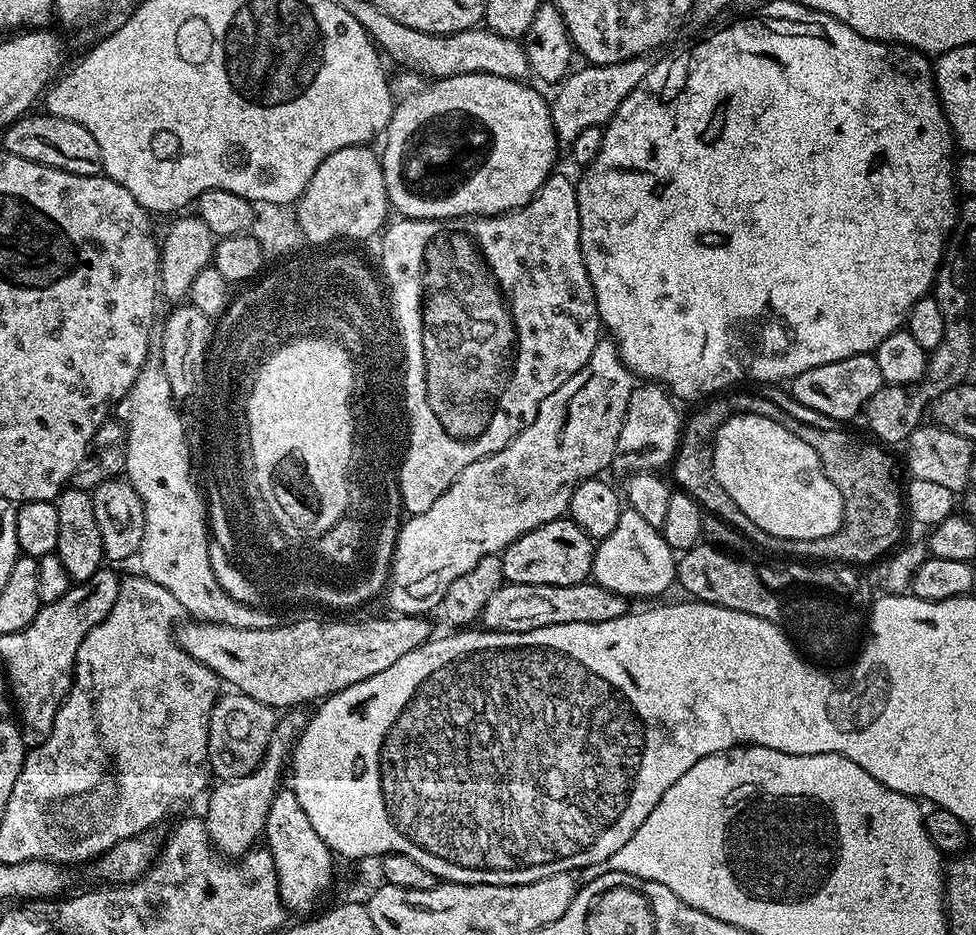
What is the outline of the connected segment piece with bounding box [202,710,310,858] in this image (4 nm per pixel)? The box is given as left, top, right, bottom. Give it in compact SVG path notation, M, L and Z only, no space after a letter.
M288 710L277 719L274 734L270 738L265 756L260 765L252 773L244 777L231 780L221 780L207 793L208 813L202 816L208 841L212 847L225 858L239 858L246 852L257 847L258 841L263 837L266 826L266 814L270 814L270 802L276 797L281 787L280 774L285 773L286 765L290 760L290 753L299 740L304 728L307 727L310 716L304 710Z

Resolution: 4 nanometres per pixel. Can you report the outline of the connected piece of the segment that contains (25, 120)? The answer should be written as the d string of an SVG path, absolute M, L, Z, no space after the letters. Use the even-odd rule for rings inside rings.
M25 114L3 129L3 151L79 176L99 176L103 173L102 150L98 150L98 142L94 142L94 134L90 134L86 126L78 126L78 122L57 116L36 115Z

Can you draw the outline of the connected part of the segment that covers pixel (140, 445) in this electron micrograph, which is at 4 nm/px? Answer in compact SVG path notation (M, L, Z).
M149 355L148 359L144 361L142 370L138 374L138 378L134 382L134 386L130 386L130 390L120 401L118 405L118 413L124 419L124 424L128 427L128 448L123 453L124 455L124 468L123 475L126 477L128 483L134 486L134 490L142 498L144 503L144 537L140 543L140 551L138 553L138 561L140 560L139 571L147 576L149 580L158 582L158 586L166 586L166 590L170 590L170 594L174 594L174 598L178 598L181 609L185 613L188 612L193 621L203 622L205 624L225 624L226 626L234 626L235 628L261 628L264 624L274 624L273 617L260 615L258 609L252 609L250 606L244 606L242 602L236 601L222 588L216 580L213 571L210 568L210 557L204 550L204 532L203 532L203 516L201 516L200 501L196 497L196 492L192 489L192 484L188 481L188 464L185 460L184 439L181 439L180 422L177 414L177 405L174 404L174 397L170 390L170 382L166 382L166 374L164 373L164 365L160 362L159 355Z

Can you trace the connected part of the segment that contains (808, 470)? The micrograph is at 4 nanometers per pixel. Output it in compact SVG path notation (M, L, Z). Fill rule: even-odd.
M749 412L729 416L712 443L712 469L722 490L738 502L738 510L766 534L783 540L821 540L835 534L844 524L844 499L838 486L830 482L828 469L822 466L814 446L802 442L797 434L790 434L786 426L770 418Z

